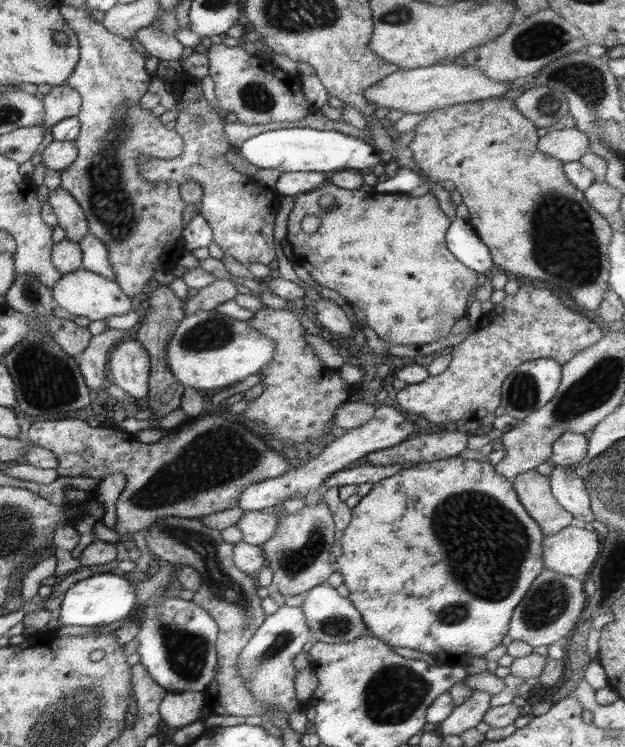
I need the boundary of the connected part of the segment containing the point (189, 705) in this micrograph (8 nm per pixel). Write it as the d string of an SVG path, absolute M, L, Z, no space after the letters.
M201 691L166 693L158 706L160 722L170 729L180 729L198 720L203 706L204 693Z

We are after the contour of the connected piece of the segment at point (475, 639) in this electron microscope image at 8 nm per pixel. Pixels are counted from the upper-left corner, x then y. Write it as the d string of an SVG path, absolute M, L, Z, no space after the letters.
M458 457L437 460L434 462L415 463L399 473L385 478L373 485L370 492L360 498L357 505L351 509L351 520L338 539L343 553L335 559L339 565L339 573L343 585L348 591L348 600L359 612L369 634L381 640L389 647L423 650L425 654L435 654L438 651L447 652L454 659L461 654L483 656L491 648L501 642L508 633L510 618L516 604L523 599L534 578L544 568L541 556L541 540L543 534L539 526L527 515L517 499L512 483L503 479L489 463L477 460L463 460Z

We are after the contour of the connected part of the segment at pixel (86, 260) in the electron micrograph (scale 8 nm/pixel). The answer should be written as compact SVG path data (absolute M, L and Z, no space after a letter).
M87 232L79 240L78 246L82 253L81 268L115 281L115 274L109 264L109 255L100 240Z

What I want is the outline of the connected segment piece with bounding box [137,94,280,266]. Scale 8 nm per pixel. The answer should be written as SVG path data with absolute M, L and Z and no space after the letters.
M203 94L199 98L199 101L189 101L173 120L173 130L181 137L183 144L181 154L172 161L165 161L137 153L138 173L151 182L175 181L183 184L197 181L202 188L199 214L212 230L212 242L225 255L232 256L244 266L250 262L267 265L275 259L273 219L279 210L280 198L272 188L238 173L225 160L224 154L231 145L223 132L223 123L218 114L210 110Z

